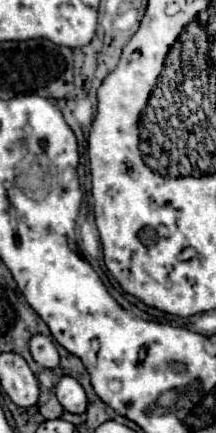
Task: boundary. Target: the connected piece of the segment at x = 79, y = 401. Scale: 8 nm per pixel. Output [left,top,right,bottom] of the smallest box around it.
[56,377,86,413]

